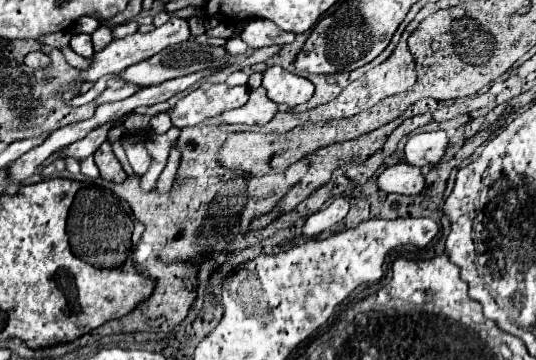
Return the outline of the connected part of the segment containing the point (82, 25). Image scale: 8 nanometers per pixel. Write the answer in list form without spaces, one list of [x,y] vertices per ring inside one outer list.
[[[83,16],[83,18],[79,18],[79,20],[73,24],[71,32],[73,32],[73,34],[79,34],[79,32],[83,32],[83,34],[93,34],[99,26],[101,26],[101,22],[99,22],[97,18]]]

